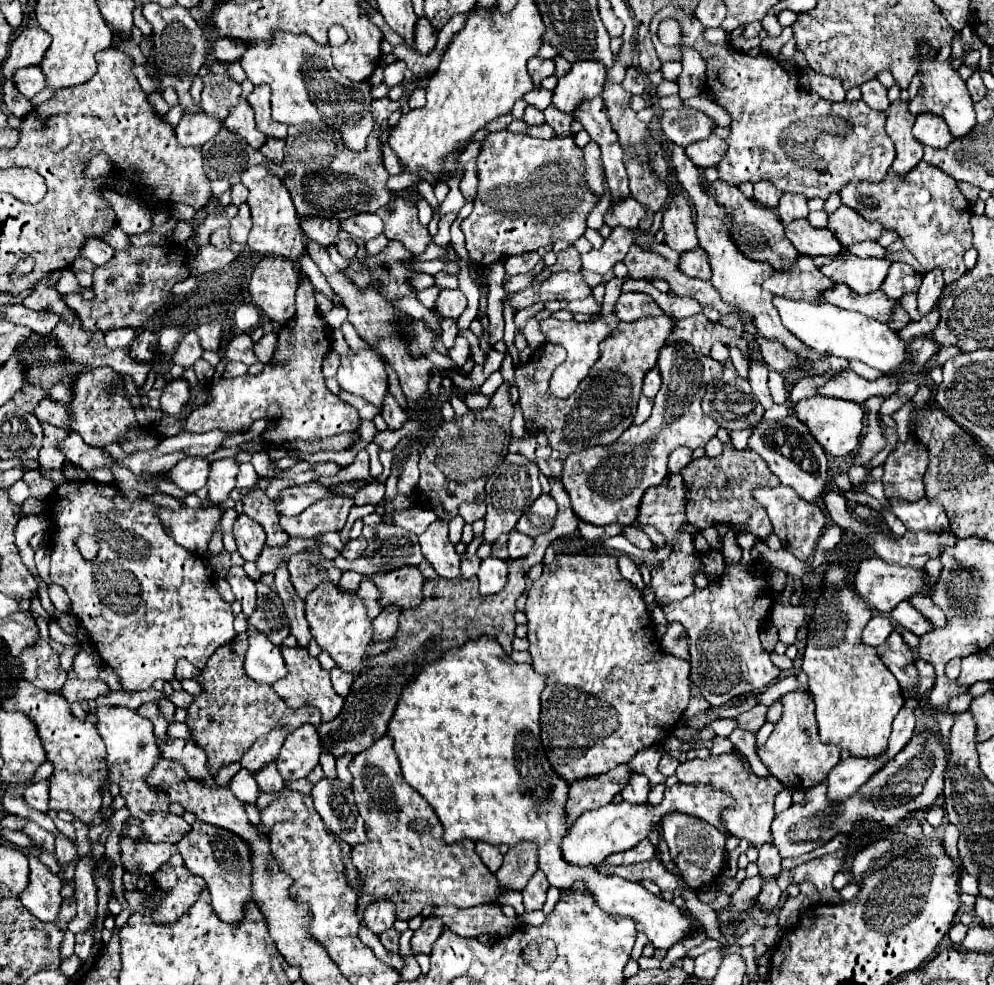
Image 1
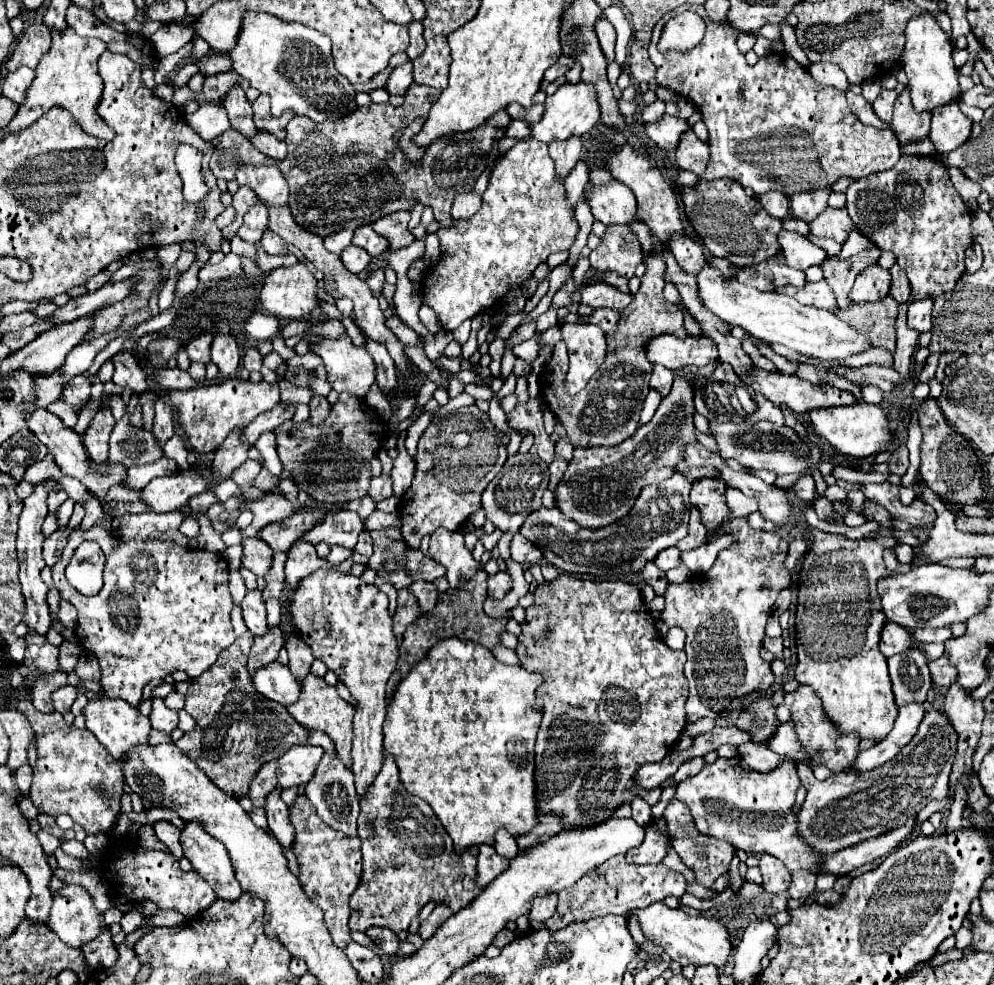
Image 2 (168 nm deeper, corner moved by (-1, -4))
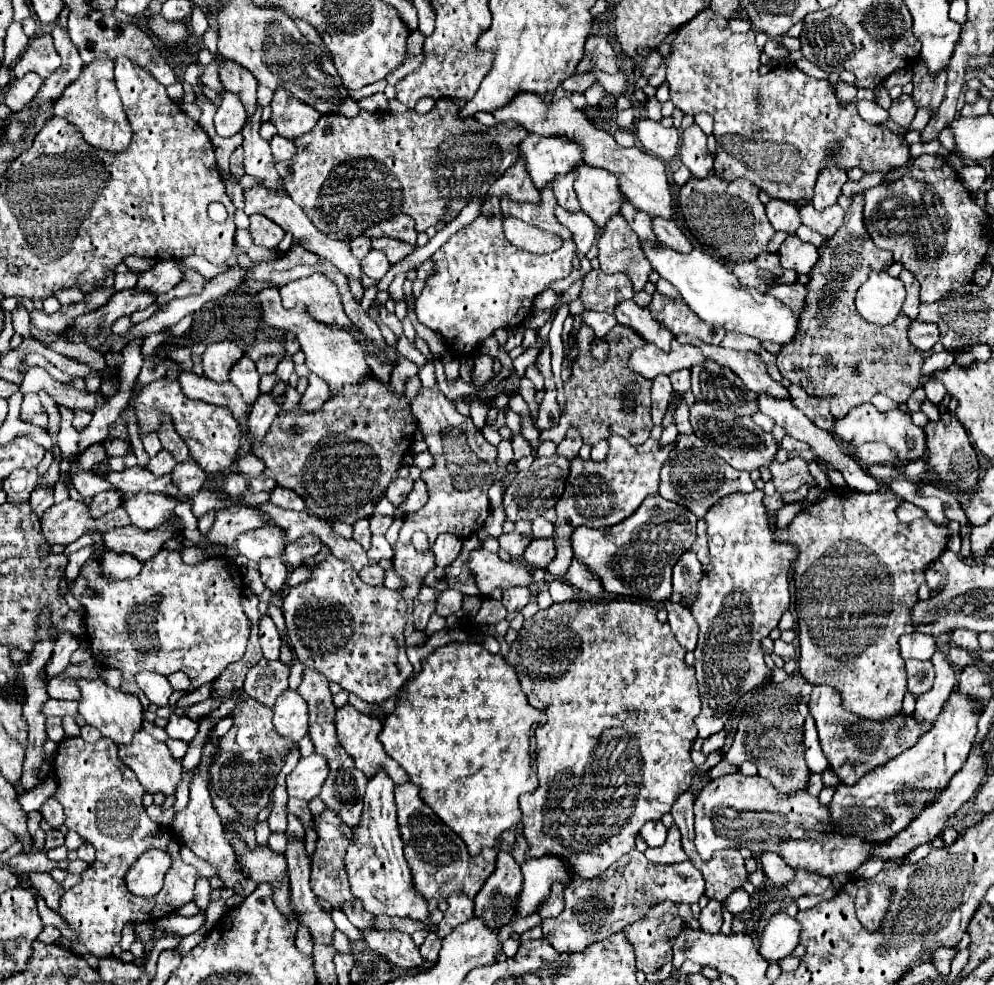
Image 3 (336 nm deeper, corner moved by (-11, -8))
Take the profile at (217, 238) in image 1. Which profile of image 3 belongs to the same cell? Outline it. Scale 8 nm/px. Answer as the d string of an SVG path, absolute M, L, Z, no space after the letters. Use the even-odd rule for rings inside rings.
M277 288L259 292L257 300L261 304L261 316L263 316L265 326L291 334L301 344L309 372L313 372L313 374L317 372L321 378L325 378L331 388L331 394L337 394L343 388L343 384L357 384L369 370L361 344L355 342L347 330L331 328L331 326L311 318L311 314L307 314L307 306L297 306L297 308L285 310L281 306L281 296L279 296Z

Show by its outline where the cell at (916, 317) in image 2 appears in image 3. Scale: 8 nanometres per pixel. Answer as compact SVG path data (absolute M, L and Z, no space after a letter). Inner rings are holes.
M913 320L909 326L909 342L919 352L929 352L933 344L939 340L939 328L935 324L923 324Z

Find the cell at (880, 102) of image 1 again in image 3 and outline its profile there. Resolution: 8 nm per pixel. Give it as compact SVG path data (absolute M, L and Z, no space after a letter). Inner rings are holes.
M901 94L901 96L891 104L889 116L891 116L891 120L895 120L895 122L901 124L901 126L909 126L911 120L915 118L915 112L917 112L917 106L915 106L913 98L911 98L909 94Z

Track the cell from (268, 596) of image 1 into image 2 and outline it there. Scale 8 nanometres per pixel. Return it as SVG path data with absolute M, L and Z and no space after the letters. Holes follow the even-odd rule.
M281 626L269 628L265 636L255 638L255 642L251 646L251 652L249 652L249 662L247 662L249 672L277 660L277 654L283 648L283 642L285 642L285 634L283 634Z

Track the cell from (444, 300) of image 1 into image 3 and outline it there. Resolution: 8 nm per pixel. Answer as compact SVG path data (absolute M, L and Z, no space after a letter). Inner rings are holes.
M553 188L541 190L539 204L519 204L509 198L501 198L501 216L479 216L473 224L459 230L449 238L433 256L433 272L425 280L421 296L415 300L415 312L423 326L437 332L445 344L461 354L471 356L479 352L479 346L493 336L499 328L519 326L533 308L533 300L557 278L571 274L571 260L577 250L571 240L571 232L561 226L553 214L557 202ZM515 216L539 230L557 234L563 246L551 254L531 254L513 246L503 234L503 218Z

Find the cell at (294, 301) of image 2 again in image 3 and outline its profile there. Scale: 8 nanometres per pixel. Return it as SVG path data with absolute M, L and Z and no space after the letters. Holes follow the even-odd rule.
M313 274L281 286L279 292L285 308L293 308L297 302L303 302L309 306L309 314L319 322L337 328L351 328L351 320L343 310L337 286L327 276Z

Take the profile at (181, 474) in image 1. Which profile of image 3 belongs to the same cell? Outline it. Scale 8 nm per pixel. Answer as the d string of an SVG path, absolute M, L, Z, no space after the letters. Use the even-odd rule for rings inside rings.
M125 494L123 508L127 510L133 526L141 530L151 530L161 526L173 516L179 502L165 494Z

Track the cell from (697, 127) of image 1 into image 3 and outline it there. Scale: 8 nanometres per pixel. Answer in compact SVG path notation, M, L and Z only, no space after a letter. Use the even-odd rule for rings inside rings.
M641 118L635 124L637 140L641 148L661 160L671 160L677 154L679 148L679 132L677 128L665 128L659 122L653 122L649 118Z

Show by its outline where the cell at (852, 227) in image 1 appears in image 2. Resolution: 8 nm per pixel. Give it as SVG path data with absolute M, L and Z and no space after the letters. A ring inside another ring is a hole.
M827 208L821 216L817 216L811 224L811 234L819 236L819 238L833 238L839 244L845 244L851 230L855 230L849 214L845 212L845 208Z

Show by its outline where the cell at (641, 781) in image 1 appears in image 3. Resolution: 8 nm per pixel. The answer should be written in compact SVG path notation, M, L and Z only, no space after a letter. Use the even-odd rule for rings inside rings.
M655 820L655 822L647 822L639 834L649 848L657 848L657 846L663 846L667 838L667 828L663 826L661 820Z

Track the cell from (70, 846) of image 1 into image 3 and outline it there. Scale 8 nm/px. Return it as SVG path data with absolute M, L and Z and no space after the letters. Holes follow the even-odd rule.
M51 796L39 810L43 814L43 819L47 820L51 826L61 826L65 820L63 806L59 804L59 800L55 796Z

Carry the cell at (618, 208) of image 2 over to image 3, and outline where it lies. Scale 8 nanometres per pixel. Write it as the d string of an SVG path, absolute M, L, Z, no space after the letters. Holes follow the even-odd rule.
M583 162L575 164L573 170L577 170L575 190L581 210L599 228L603 228L607 218L621 210L621 202L625 198L617 186L617 178L603 168L591 168Z

